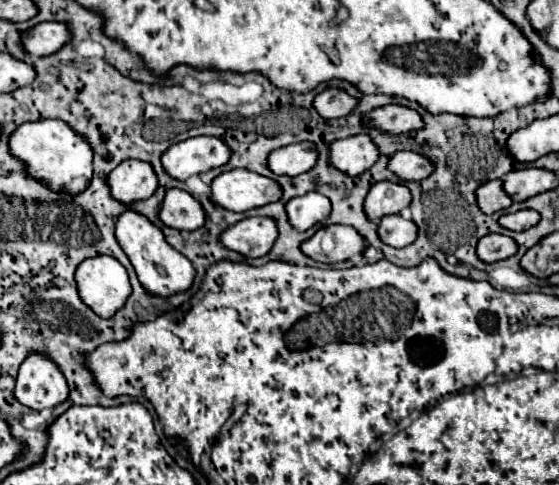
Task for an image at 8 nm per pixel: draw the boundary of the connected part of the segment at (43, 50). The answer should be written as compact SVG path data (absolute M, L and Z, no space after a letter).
M39 23L23 33L23 49L25 53L33 57L43 57L59 51L67 41L71 33L65 23Z

